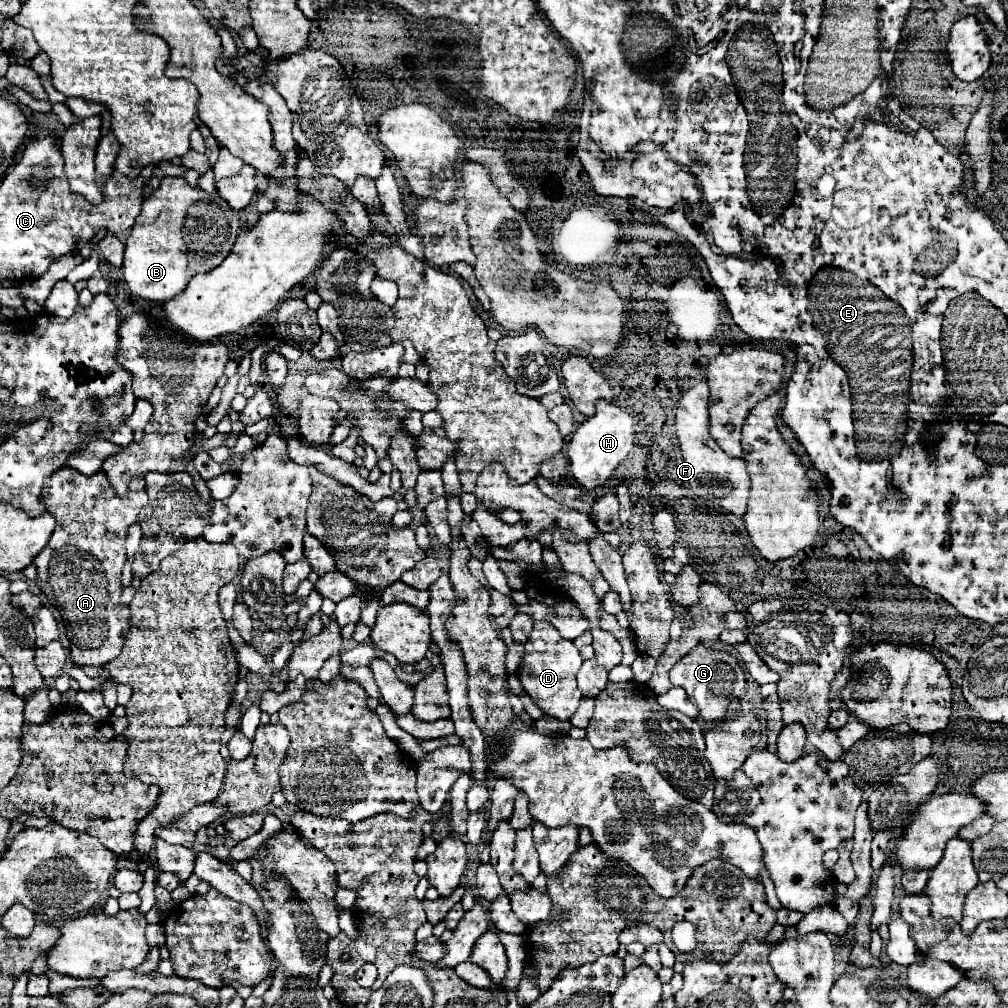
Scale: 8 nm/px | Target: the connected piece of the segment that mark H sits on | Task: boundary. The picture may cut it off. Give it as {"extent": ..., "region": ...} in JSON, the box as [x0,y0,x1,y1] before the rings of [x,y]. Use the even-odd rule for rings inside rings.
{"extent":[567,400,635,490],"region":[[[597,400],[595,416],[587,418],[569,440],[567,456],[569,456],[571,474],[581,486],[585,486],[587,490],[593,490],[605,484],[613,476],[615,468],[629,456],[633,446],[635,446],[633,416],[625,408],[613,402]]]}

